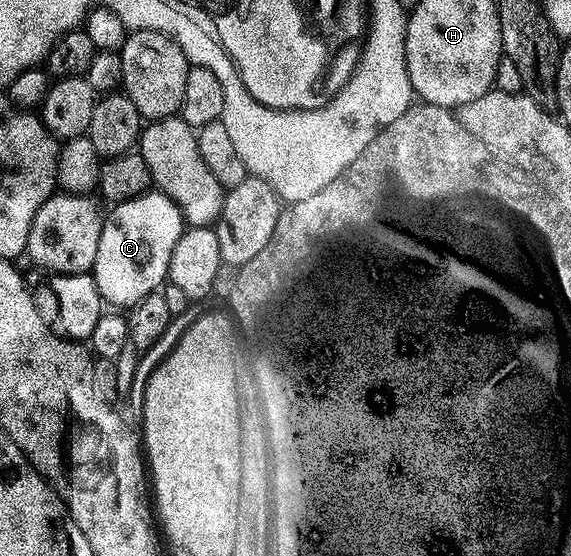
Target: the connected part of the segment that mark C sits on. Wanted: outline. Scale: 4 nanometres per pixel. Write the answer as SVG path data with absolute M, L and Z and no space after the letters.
M155 189L143 191L141 195L131 195L130 198L115 204L105 214L102 237L98 237L98 257L94 257L94 265L90 272L93 281L98 285L101 300L105 304L113 303L116 306L113 308L116 309L131 309L147 295L159 292L168 277L170 253L174 253L174 245L178 245L178 237L185 229L186 224L180 216L178 205L174 205L170 197Z

